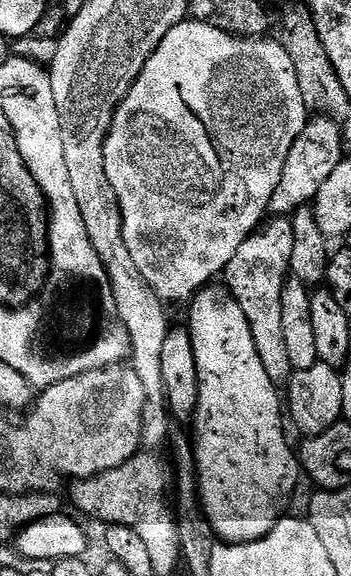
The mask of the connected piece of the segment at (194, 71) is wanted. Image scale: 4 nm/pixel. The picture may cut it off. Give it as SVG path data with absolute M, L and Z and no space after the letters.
M188 18L184 20L183 23L173 26L173 30L169 30L169 34L165 34L161 46L157 46L157 50L149 58L149 62L145 62L145 70L141 70L141 74L137 78L133 90L129 90L127 97L119 104L119 108L116 110L115 117L111 123L109 134L105 138L105 146L103 147L105 178L109 182L111 189L115 192L115 199L121 210L125 246L129 246L129 254L133 257L133 262L136 263L137 270L141 270L141 276L145 278L147 285L159 295L160 300L164 302L170 302L170 300L190 301L200 288L206 288L214 281L211 279L213 279L218 272L220 275L220 273L227 269L229 262L233 258L233 254L237 254L237 246L241 246L241 242L245 242L245 238L249 238L252 232L256 231L256 229L264 223L265 217L268 215L271 207L273 190L277 190L277 182L281 182L281 170L285 170L285 158L289 158L289 150L293 150L293 142L297 142L297 134L301 134L301 130L307 125L308 119L309 109L305 102L305 98L301 98L301 86L297 83L297 70L293 70L293 61L289 59L289 54L285 54L283 45L278 39L235 36L231 32L226 32L220 28L214 28L206 24L206 22L194 18Z

